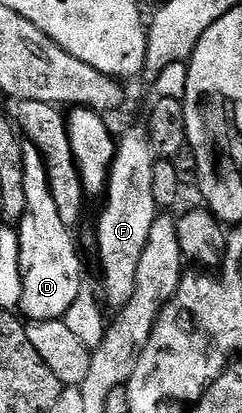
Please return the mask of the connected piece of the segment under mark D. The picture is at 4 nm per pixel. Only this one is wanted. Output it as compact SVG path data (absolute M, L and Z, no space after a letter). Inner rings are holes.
M28 141L22 144L22 168L24 169L24 213L22 220L16 225L23 285L19 308L27 320L35 323L53 319L65 320L68 309L72 309L72 301L76 301L76 297L84 289L82 255L78 252L77 241L74 240L75 232L68 225L64 225L64 221L60 221L60 213L56 210L56 200L53 199L52 189L48 185L48 173L44 161L38 150Z

